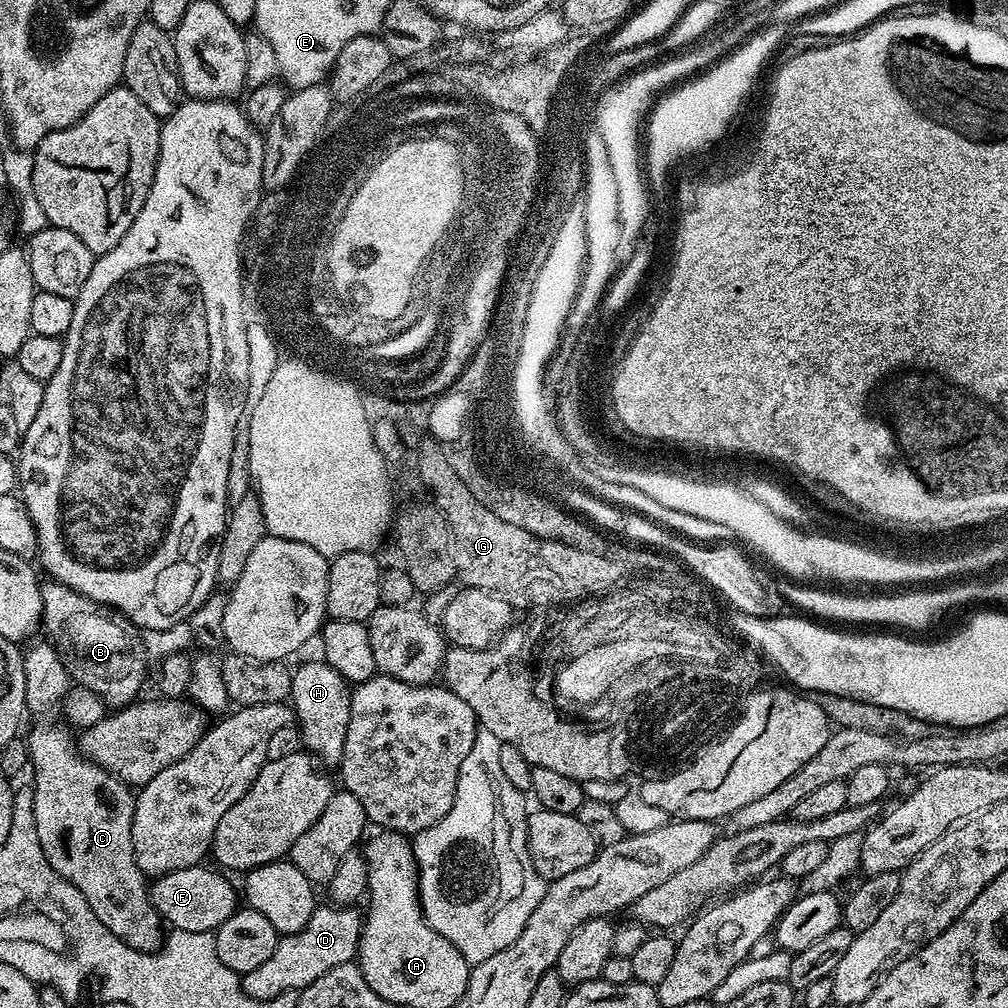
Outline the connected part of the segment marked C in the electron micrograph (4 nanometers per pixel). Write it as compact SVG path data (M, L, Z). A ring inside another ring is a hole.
M40 724L26 736L30 768L36 771L36 784L33 783L31 789L34 794L34 826L38 830L38 842L52 869L76 887L86 902L90 902L90 910L94 910L98 922L102 922L110 934L134 950L155 952L164 943L166 928L151 902L149 881L134 858L132 822L136 798L133 789L102 766L85 760L80 755L74 736L67 732L67 727L64 728Z

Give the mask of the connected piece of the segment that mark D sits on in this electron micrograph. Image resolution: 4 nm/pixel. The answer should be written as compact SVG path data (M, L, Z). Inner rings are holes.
M321 903L314 914L310 914L310 922L306 922L302 930L277 939L274 954L270 954L258 970L243 973L244 992L259 1000L269 1000L283 992L299 993L306 986L318 982L322 974L334 970L334 966L353 963L360 950L363 925L364 918L359 907Z

